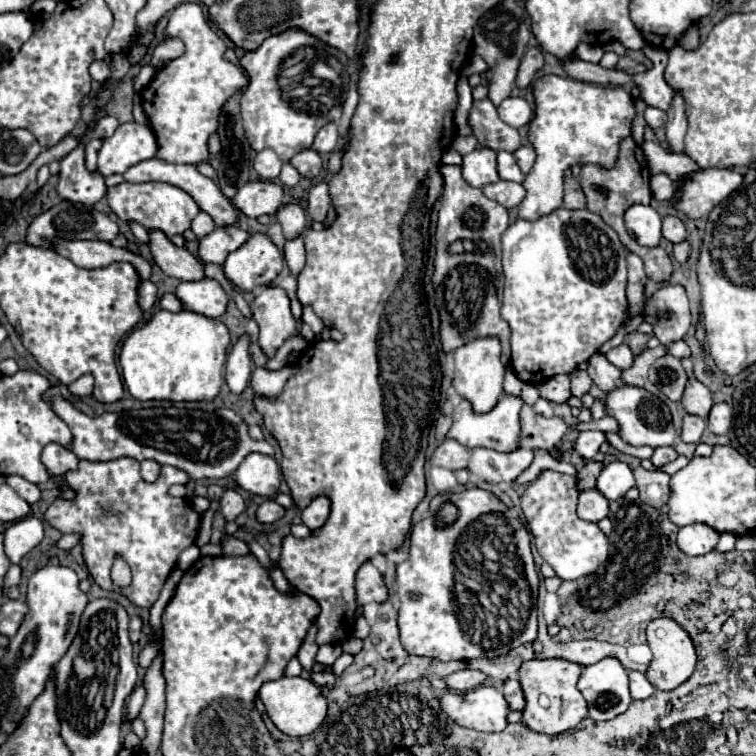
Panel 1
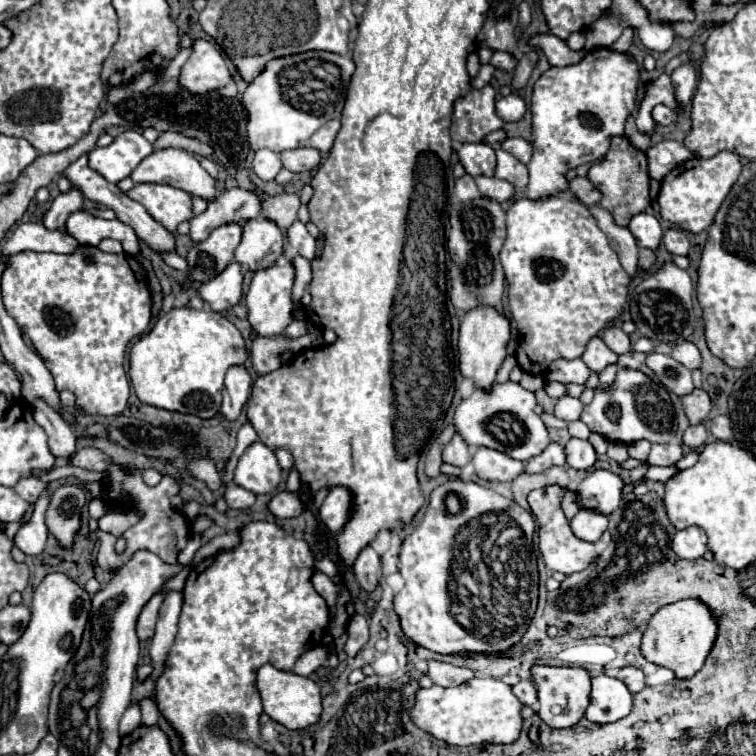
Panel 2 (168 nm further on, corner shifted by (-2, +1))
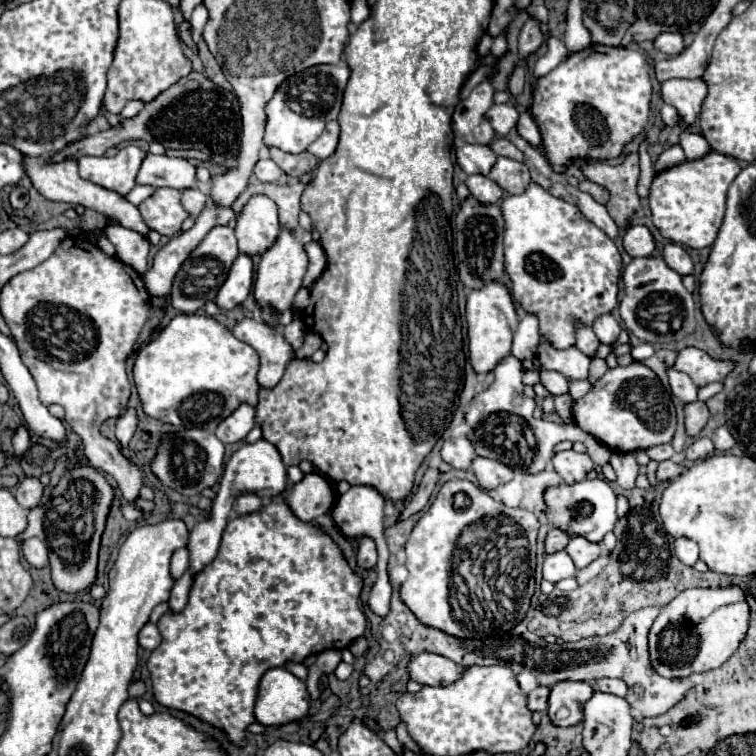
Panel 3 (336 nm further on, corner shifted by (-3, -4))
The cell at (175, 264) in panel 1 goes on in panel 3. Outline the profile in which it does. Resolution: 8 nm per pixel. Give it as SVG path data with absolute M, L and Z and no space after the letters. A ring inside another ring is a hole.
M26 157L24 161L26 173L32 179L34 187L50 201L64 201L70 205L82 205L86 209L98 211L114 221L118 221L122 227L128 227L132 231L144 233L148 235L150 229L148 225L142 221L142 215L138 213L138 207L130 205L130 201L126 201L126 197L122 197L120 193L114 193L110 189L102 189L100 185L94 185L92 181L86 181L78 175L78 163L76 161L60 161L60 163L48 163L48 157Z

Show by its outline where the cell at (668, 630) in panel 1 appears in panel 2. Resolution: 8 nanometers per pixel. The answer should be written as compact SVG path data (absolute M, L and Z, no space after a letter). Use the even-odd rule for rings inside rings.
M699 598L677 600L673 604L661 606L647 622L647 630L643 632L641 640L641 654L653 664L673 670L677 678L689 678L701 670L707 654L717 640L717 634L719 624L715 622L715 616L705 602Z

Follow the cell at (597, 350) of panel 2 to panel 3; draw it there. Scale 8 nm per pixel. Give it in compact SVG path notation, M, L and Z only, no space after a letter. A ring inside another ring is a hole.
M580 327L578 331L576 331L576 347L582 351L582 353L586 353L590 359L594 359L596 357L596 351L598 351L598 347L600 347L600 341L598 341L598 337L594 335L594 331L592 331L592 327Z

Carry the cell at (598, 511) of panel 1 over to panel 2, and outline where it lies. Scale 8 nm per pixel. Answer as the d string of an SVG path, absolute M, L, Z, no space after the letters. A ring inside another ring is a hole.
M579 510L577 516L571 520L571 530L579 540L595 544L599 542L601 534L607 530L607 518L597 516L597 512Z

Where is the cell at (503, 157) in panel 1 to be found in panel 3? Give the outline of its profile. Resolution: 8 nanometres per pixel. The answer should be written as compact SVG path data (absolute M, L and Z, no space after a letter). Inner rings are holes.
M498 157L492 171L488 173L492 181L496 181L504 191L512 195L520 195L530 185L530 173L524 163L512 161L508 157Z

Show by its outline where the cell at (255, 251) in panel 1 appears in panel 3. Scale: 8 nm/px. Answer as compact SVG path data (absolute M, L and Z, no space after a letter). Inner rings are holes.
M254 195L242 209L236 225L236 239L240 253L250 257L266 253L278 239L280 223L274 201L264 195Z

